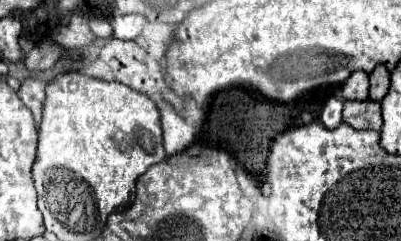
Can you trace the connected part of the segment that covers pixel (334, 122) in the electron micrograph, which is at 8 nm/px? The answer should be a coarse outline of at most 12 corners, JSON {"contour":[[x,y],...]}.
{"contour":[[330,97],[322,123],[334,129],[342,123],[342,97]]}

